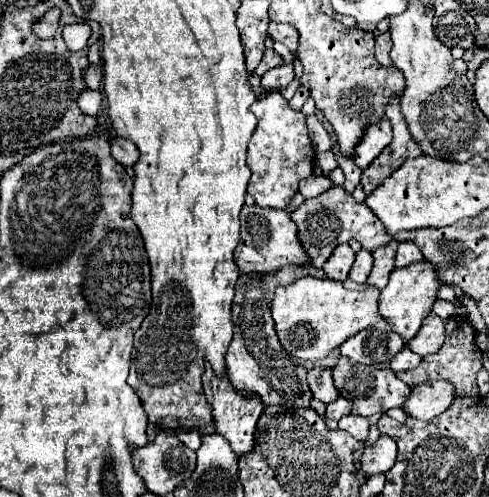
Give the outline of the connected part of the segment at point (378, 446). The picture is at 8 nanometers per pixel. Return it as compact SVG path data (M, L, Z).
M381 435L373 445L365 447L365 453L361 457L361 467L367 475L375 473L387 473L397 459L397 445L391 437Z

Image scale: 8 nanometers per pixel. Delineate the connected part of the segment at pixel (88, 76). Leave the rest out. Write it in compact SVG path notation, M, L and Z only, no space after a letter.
M89 65L89 69L83 71L83 79L85 79L85 85L87 85L89 89L99 89L99 87L101 87L101 79L103 79L101 67Z

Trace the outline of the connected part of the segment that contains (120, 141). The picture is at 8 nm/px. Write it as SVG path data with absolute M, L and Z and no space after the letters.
M115 137L111 143L111 155L123 167L133 167L139 159L139 149L133 141L123 139L123 137Z

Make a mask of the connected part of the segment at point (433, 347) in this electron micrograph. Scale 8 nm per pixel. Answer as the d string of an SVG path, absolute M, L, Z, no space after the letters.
M429 313L419 329L419 333L407 343L407 347L411 351L415 351L417 355L425 357L425 355L431 355L431 353L437 353L443 345L443 339L445 339L445 327L443 327L443 321Z

